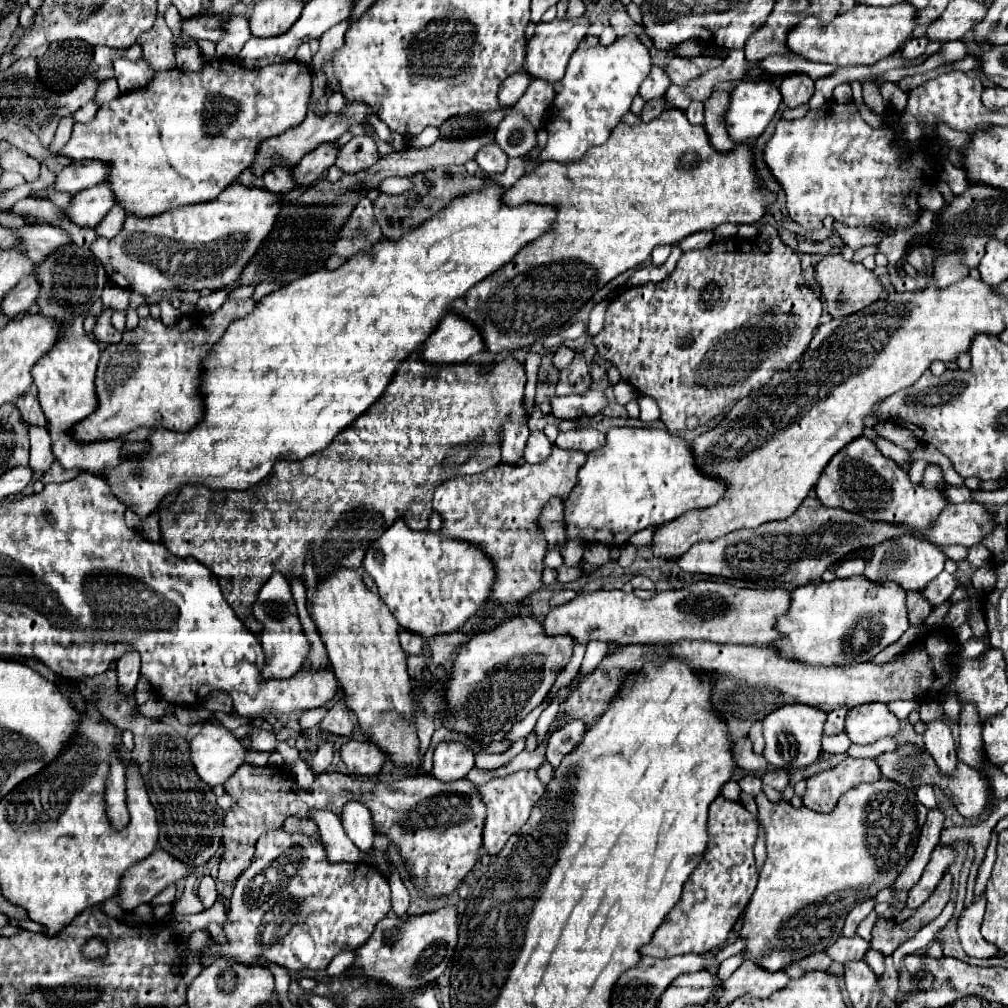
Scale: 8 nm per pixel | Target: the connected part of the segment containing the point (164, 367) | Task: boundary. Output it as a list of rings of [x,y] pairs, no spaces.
[[[226,299],[216,313],[184,315],[170,327],[160,319],[140,319],[138,327],[126,331],[120,343],[104,347],[94,381],[98,407],[92,415],[74,425],[72,437],[78,443],[94,443],[102,439],[118,439],[138,427],[190,431],[202,419],[204,411],[202,399],[196,393],[200,361],[226,333],[228,325],[248,315],[254,307],[256,303],[252,299]]]

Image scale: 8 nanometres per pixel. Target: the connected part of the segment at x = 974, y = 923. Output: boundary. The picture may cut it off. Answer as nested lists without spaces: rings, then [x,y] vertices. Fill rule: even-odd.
[[[984,895],[972,899],[972,903],[962,911],[960,921],[958,921],[960,943],[970,957],[994,957],[996,955],[996,947],[986,943],[980,935],[980,923],[982,923],[984,907],[986,907]]]

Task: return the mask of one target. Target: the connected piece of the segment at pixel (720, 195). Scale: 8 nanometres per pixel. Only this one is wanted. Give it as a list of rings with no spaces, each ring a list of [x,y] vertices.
[[[664,111],[650,123],[620,123],[606,143],[590,147],[582,159],[574,163],[544,161],[530,175],[524,175],[506,189],[502,195],[504,205],[550,205],[558,215],[546,235],[522,247],[510,263],[474,285],[462,299],[450,303],[448,309],[468,319],[480,331],[488,353],[528,349],[568,323],[608,281],[646,263],[656,245],[678,243],[696,231],[714,231],[720,223],[754,225],[772,201],[776,201],[776,195],[756,179],[752,149],[738,145],[730,153],[714,151],[704,127],[692,127],[682,111]]]

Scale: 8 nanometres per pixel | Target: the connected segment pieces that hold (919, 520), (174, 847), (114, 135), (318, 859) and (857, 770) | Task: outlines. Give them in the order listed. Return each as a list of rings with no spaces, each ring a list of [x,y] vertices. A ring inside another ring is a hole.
[[[858,437],[830,459],[814,489],[816,497],[826,507],[842,507],[870,519],[906,523],[910,529],[928,531],[930,523],[940,515],[942,507],[948,505],[944,493],[938,487],[942,481],[940,467],[928,465],[922,485],[912,485],[908,473],[902,467],[898,467],[892,459],[886,459],[870,439]]]
[[[108,669],[106,673],[98,675],[98,681],[108,681],[108,687],[104,687],[106,699],[100,705],[102,715],[108,721],[116,721],[116,727],[132,729],[134,733],[136,745],[130,753],[130,763],[136,763],[140,767],[140,777],[144,779],[150,803],[154,805],[160,827],[160,847],[172,857],[188,863],[190,867],[206,865],[220,849],[224,811],[216,805],[216,795],[212,793],[212,789],[202,783],[202,779],[198,779],[190,763],[188,743],[178,737],[176,731],[170,729],[170,725],[162,721],[152,721],[144,715],[134,717],[132,711],[136,709],[136,701],[134,697],[124,699],[122,695],[118,695],[114,669]]]
[[[214,59],[206,63],[200,73],[172,69],[158,73],[158,79],[146,89],[124,93],[102,105],[90,123],[74,123],[72,137],[60,149],[60,155],[70,161],[86,159],[106,163],[110,167],[106,183],[110,185],[116,203],[122,205],[128,215],[142,219],[154,217],[176,207],[216,199],[250,167],[262,139],[278,137],[304,121],[310,91],[312,75],[308,67],[298,61],[244,69],[238,61]]]
[[[284,829],[264,833],[256,843],[256,853],[252,865],[236,881],[230,907],[226,911],[226,921],[222,933],[226,941],[222,943],[216,935],[210,935],[212,945],[200,951],[200,959],[224,957],[240,965],[254,965],[258,959],[282,965],[290,971],[322,971],[328,963],[342,951],[362,947],[378,921],[390,911],[390,885],[386,877],[376,869],[376,865],[366,863],[326,863],[326,853],[320,841],[312,841],[300,833],[286,833]]]
[[[846,757],[840,765],[810,777],[806,781],[808,789],[802,799],[806,807],[818,813],[830,813],[836,807],[842,793],[850,791],[852,787],[864,781],[876,781],[876,779],[880,779],[880,771],[874,759]]]

